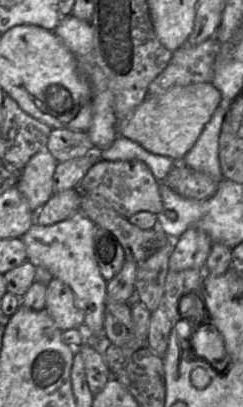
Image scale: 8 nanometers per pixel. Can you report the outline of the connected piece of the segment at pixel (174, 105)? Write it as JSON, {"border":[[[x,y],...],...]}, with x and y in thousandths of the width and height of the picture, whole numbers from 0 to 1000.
{"border":[[[868,201],[712,211],[679,226],[601,238],[531,292],[490,297],[486,334],[564,349],[617,376],[745,396],[802,356],[909,251],[909,229]]]}

